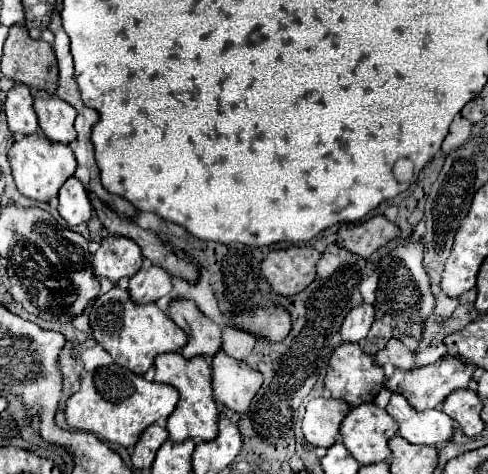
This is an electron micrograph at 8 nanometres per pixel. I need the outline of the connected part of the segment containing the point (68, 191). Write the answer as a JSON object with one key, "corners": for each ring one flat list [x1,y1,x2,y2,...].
{"corners":[[69,177,63,183,63,187,59,189,59,207,57,207,57,211,65,221,87,223,91,219,93,207,89,203,87,189,77,177]]}

